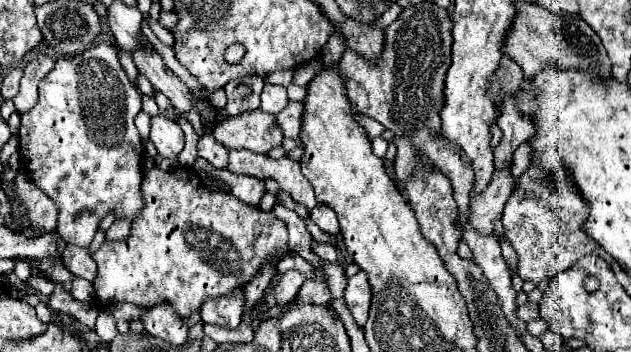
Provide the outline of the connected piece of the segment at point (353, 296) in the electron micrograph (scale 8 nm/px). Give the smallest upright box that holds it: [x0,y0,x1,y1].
[345,270,371,328]

